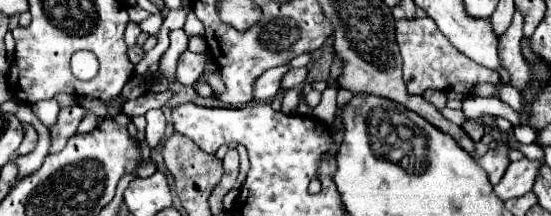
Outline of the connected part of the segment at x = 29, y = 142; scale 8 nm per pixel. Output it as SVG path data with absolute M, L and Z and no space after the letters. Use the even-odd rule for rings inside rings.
M23 125L23 127L25 127L25 137L23 137L23 143L17 149L17 155L27 155L37 145L37 131L31 125Z

